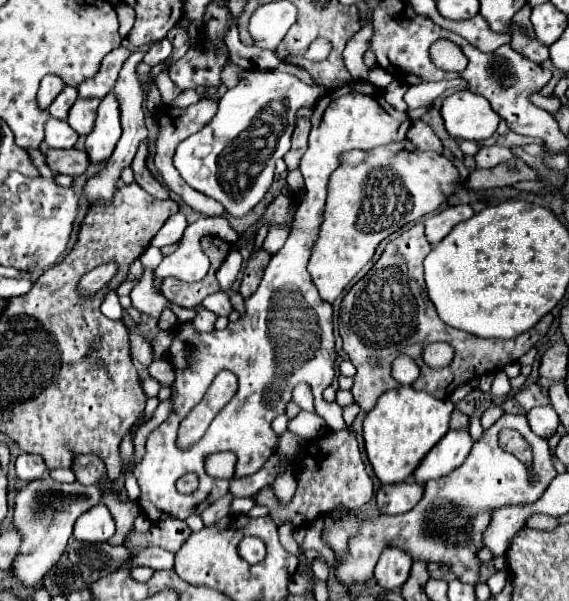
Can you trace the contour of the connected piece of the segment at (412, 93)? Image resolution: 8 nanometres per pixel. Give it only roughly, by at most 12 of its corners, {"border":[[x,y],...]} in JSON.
{"border":[[462,79],[409,85],[409,109],[425,107],[453,87],[469,89]]}

